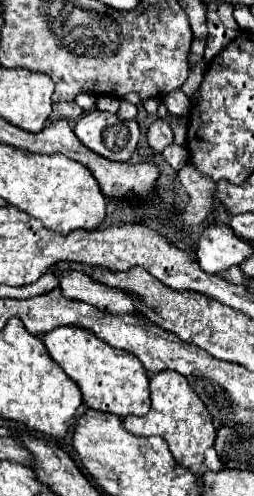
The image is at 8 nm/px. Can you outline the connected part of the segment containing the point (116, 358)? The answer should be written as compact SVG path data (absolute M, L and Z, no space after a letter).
M62 325L44 335L44 345L48 347L50 357L62 367L62 371L74 379L84 395L84 403L92 409L114 413L120 417L126 415L146 415L150 407L150 391L148 391L148 375L142 363L128 355L122 349L110 347L102 339L98 339L92 331L84 327Z

